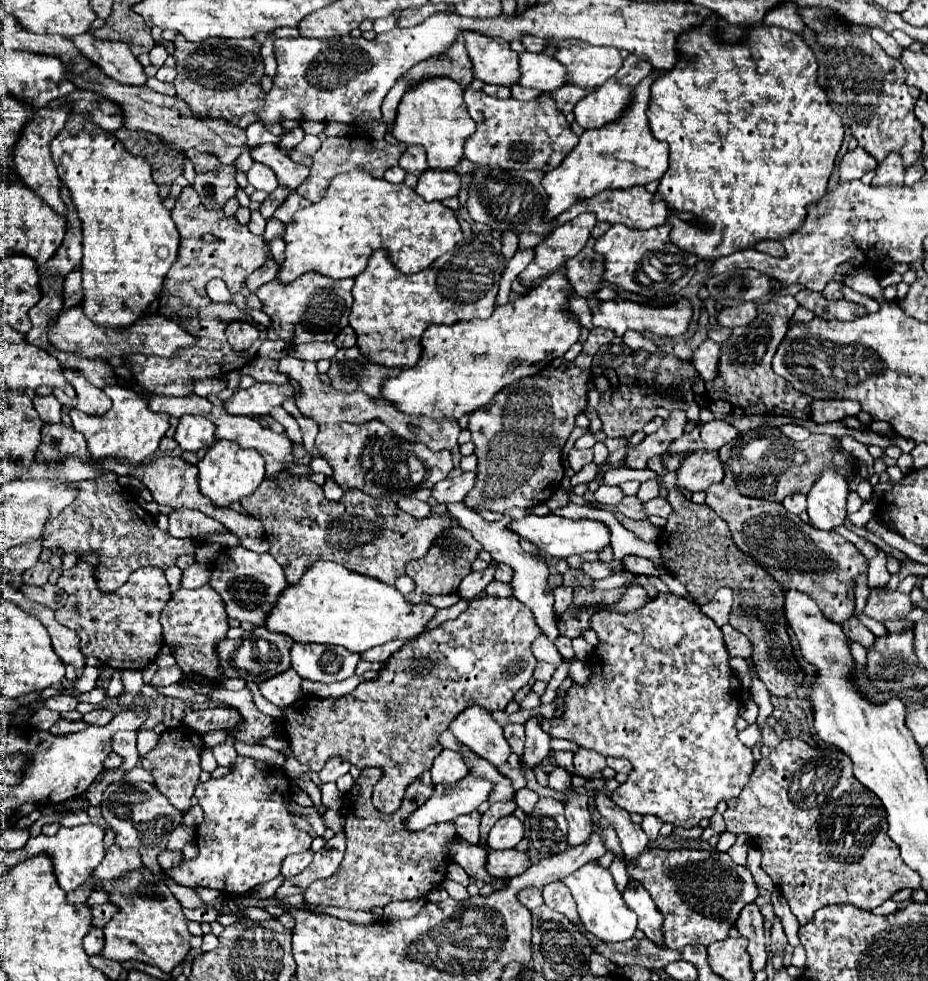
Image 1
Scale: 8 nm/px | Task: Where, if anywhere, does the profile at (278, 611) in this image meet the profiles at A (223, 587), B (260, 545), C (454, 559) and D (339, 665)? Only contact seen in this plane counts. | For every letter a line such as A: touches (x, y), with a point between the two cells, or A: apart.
A: touches (274, 604)
B: apart
C: touches (414, 604)
D: touches (328, 644)

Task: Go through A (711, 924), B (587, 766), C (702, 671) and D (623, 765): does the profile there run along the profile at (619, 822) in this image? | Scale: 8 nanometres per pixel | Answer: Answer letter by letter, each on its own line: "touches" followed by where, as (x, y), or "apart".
A: touches (638, 855)
B: apart
C: touches (617, 805)
D: apart

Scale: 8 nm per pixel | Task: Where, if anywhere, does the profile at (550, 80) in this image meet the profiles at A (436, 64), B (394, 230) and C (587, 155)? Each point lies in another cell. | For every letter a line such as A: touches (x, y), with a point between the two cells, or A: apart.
A: apart
B: apart
C: apart

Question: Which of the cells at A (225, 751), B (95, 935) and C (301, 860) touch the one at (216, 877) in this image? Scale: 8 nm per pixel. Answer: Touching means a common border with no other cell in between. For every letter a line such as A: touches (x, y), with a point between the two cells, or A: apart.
A: touches (234, 763)
B: apart
C: touches (291, 854)

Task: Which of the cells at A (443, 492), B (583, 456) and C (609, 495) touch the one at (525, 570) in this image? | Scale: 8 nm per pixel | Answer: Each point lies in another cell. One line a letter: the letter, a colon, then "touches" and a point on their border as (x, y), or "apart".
A: touches (454, 502)
B: apart
C: apart

